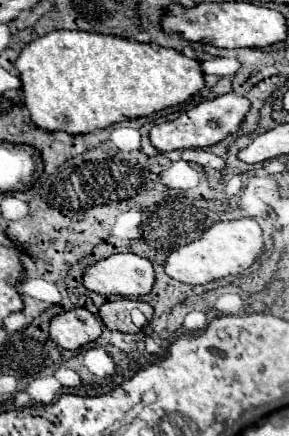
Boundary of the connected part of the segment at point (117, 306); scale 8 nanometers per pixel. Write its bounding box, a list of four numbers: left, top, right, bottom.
[100,300,152,332]

